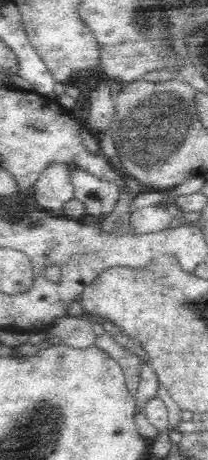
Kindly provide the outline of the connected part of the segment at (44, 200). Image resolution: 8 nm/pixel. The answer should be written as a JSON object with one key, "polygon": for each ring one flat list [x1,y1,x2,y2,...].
{"polygon":[[51,163,33,185,31,199,51,217,65,217,63,205,75,197,75,189,71,185,71,169,73,167,67,163]]}

